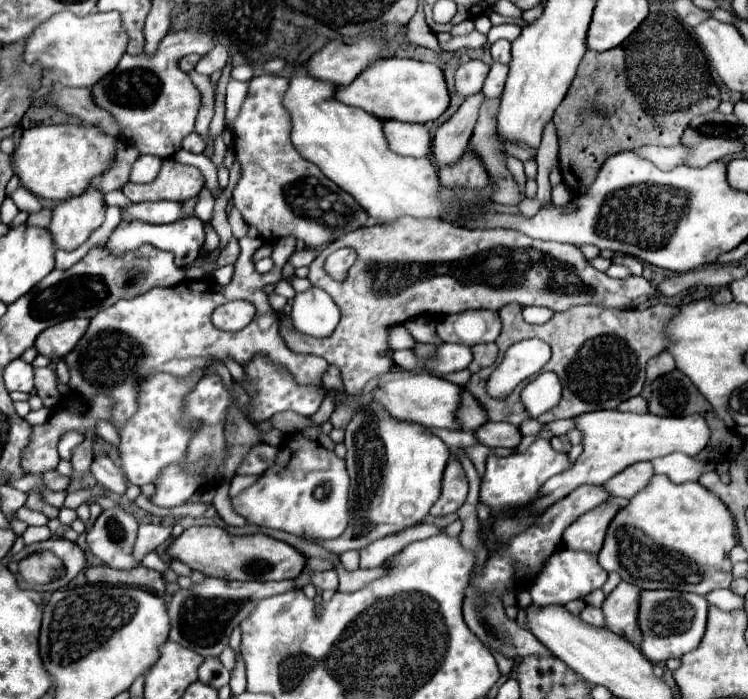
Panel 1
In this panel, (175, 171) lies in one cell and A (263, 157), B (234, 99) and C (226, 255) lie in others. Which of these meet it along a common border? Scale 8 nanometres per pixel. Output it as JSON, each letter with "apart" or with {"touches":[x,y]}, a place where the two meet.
{"A":"apart","B":"apart","C":"apart"}

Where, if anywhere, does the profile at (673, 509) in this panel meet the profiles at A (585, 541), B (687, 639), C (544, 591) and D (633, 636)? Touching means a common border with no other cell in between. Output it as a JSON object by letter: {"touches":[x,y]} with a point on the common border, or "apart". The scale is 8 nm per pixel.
{"A":{"touches":[606,530]},"B":{"touches":[675,590]},"C":{"touches":[601,565]},"D":{"touches":[633,584]}}

